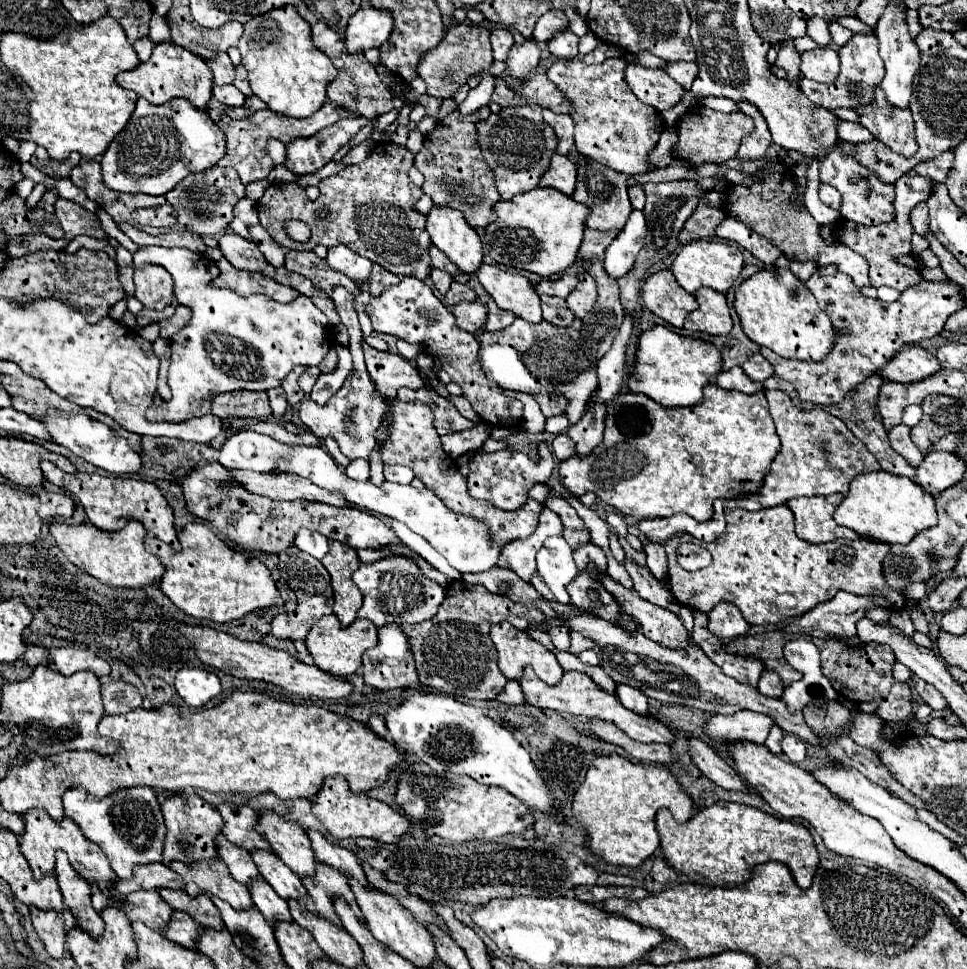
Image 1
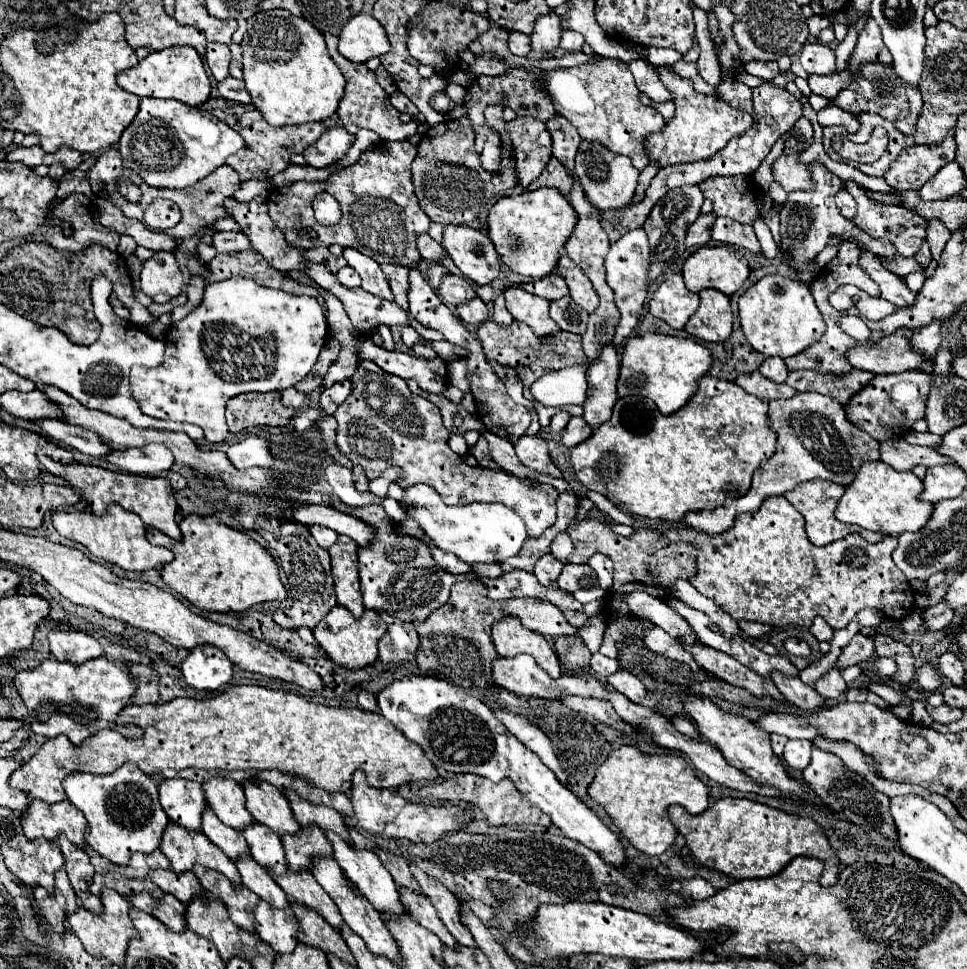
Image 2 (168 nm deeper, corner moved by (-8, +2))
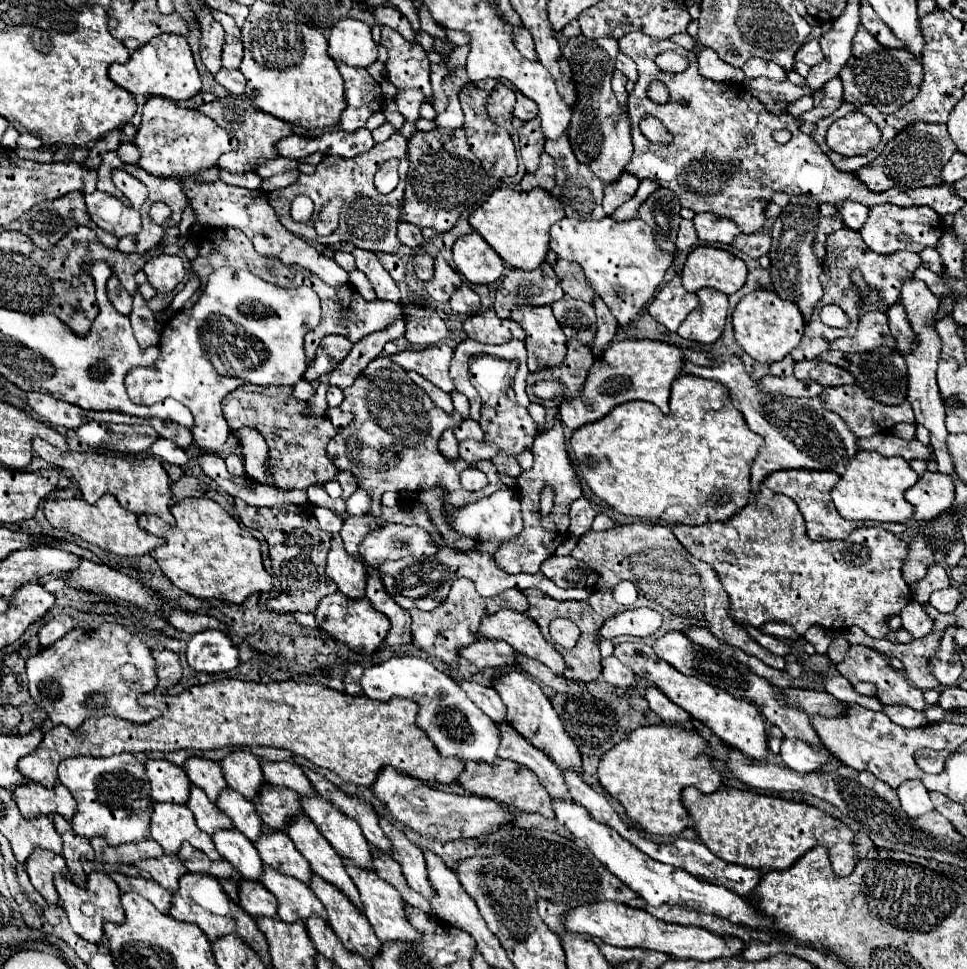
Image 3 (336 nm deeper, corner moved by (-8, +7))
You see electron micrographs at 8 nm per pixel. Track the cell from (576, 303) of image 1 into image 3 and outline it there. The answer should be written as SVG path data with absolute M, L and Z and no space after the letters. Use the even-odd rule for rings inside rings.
M553 251L547 253L547 263L553 267L557 279L559 279L559 285L563 287L563 291L575 299L581 299L581 301L587 301L591 303L593 301L593 289L587 285L587 279L581 271L581 267L577 263L571 263L571 261L563 261L559 259Z

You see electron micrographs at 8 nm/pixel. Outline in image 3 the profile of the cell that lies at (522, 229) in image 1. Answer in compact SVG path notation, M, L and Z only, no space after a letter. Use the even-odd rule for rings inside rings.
M535 187L529 193L497 189L477 211L469 215L469 225L501 255L505 263L515 269L529 271L545 261L549 251L549 229L563 217L563 205L541 187Z

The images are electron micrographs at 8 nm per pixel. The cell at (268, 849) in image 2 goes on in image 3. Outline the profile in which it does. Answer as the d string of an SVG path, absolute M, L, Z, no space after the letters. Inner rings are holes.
M223 791L215 805L231 819L233 827L251 841L261 835L261 819L255 811L255 805L249 799L243 799L243 795L237 795L237 791Z

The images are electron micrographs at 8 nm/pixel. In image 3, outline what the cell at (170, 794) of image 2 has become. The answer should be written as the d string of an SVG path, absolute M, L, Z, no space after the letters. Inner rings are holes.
M149 759L145 763L147 779L151 783L153 801L167 803L187 803L189 799L189 777L183 769L167 759Z

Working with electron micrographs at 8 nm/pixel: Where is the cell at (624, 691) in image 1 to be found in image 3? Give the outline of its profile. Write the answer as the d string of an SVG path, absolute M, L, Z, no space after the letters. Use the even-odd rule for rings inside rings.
M615 655L607 657L607 659L601 659L601 667L603 667L603 677L607 683L615 685L615 687L633 687L635 683L635 673L623 665Z

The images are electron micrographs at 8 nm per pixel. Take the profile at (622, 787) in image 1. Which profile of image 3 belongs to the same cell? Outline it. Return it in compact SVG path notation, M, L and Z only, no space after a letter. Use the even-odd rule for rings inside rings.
M649 725L631 731L625 741L603 755L597 775L607 793L615 797L625 807L627 815L649 835L679 835L689 827L689 813L681 803L681 793L687 785L695 785L703 793L713 793L721 785L721 773L713 767L713 749L709 743L695 729L683 729L679 725Z

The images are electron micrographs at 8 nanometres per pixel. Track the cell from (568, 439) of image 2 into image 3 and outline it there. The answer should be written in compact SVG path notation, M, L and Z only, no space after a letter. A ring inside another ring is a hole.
M625 339L611 343L601 357L591 365L587 373L587 383L577 397L563 399L559 405L561 421L571 429L579 429L581 425L599 421L605 417L613 407L627 403L627 401L649 401L657 405L663 413L669 411L669 391L675 377L681 375L683 355L681 349L675 345L667 345L661 341L637 341Z

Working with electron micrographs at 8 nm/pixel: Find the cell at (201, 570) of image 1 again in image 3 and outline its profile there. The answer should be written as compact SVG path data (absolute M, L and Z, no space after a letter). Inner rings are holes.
M187 497L187 499L171 505L171 513L175 517L175 525L171 525L171 527L169 527L169 523L163 523L159 517L151 517L151 515L139 515L139 525L145 531L165 539L165 545L155 549L155 559L157 559L161 571L167 575L167 579L173 585L177 585L181 591L185 591L193 597L201 597L201 599L217 597L217 599L225 599L231 603L243 603L253 593L273 589L273 579L263 567L259 541L247 529L239 527L239 523L221 505L217 505L215 501L211 501L207 497Z

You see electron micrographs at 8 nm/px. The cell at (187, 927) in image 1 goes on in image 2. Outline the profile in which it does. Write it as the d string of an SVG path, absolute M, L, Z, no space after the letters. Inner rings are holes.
M139 894L131 898L131 904L151 916L155 916L157 920L161 920L169 930L173 932L181 932L185 930L185 906L171 894L165 894L165 898L155 900L149 894Z

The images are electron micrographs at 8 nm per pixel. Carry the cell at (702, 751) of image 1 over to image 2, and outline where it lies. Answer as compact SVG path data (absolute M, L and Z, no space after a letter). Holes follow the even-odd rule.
M673 716L671 722L673 722L673 726L675 726L681 734L685 734L685 736L689 736L689 738L693 738L693 740L695 740L695 738L701 740L695 724L693 724L689 718L685 718L685 716Z

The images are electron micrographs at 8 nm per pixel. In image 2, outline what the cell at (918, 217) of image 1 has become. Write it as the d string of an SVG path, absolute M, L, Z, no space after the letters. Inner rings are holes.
M929 220L925 240L929 242L931 254L933 254L935 260L939 260L939 256L941 256L941 252L943 252L943 248L945 248L949 238L951 238L951 232L945 228L945 224L941 220Z

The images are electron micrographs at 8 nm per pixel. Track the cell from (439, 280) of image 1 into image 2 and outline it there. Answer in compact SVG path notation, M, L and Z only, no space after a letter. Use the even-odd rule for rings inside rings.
M433 264L429 270L427 270L427 282L433 286L433 288L439 288L439 284L443 282L443 276L447 276L449 270L443 266L443 264Z

